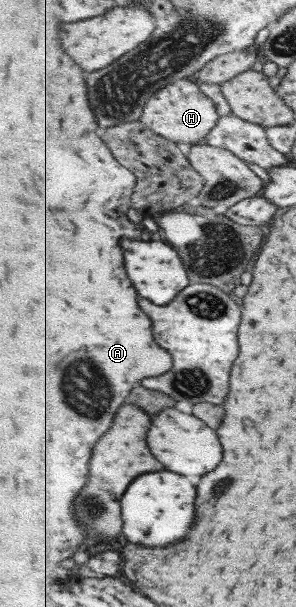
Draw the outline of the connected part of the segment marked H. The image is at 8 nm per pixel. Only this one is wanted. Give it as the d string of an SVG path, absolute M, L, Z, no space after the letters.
M183 78L181 81L169 82L167 87L163 86L159 93L151 96L145 104L141 120L155 133L169 140L193 146L217 126L219 113L215 109L215 103L199 89L199 82L195 78Z

